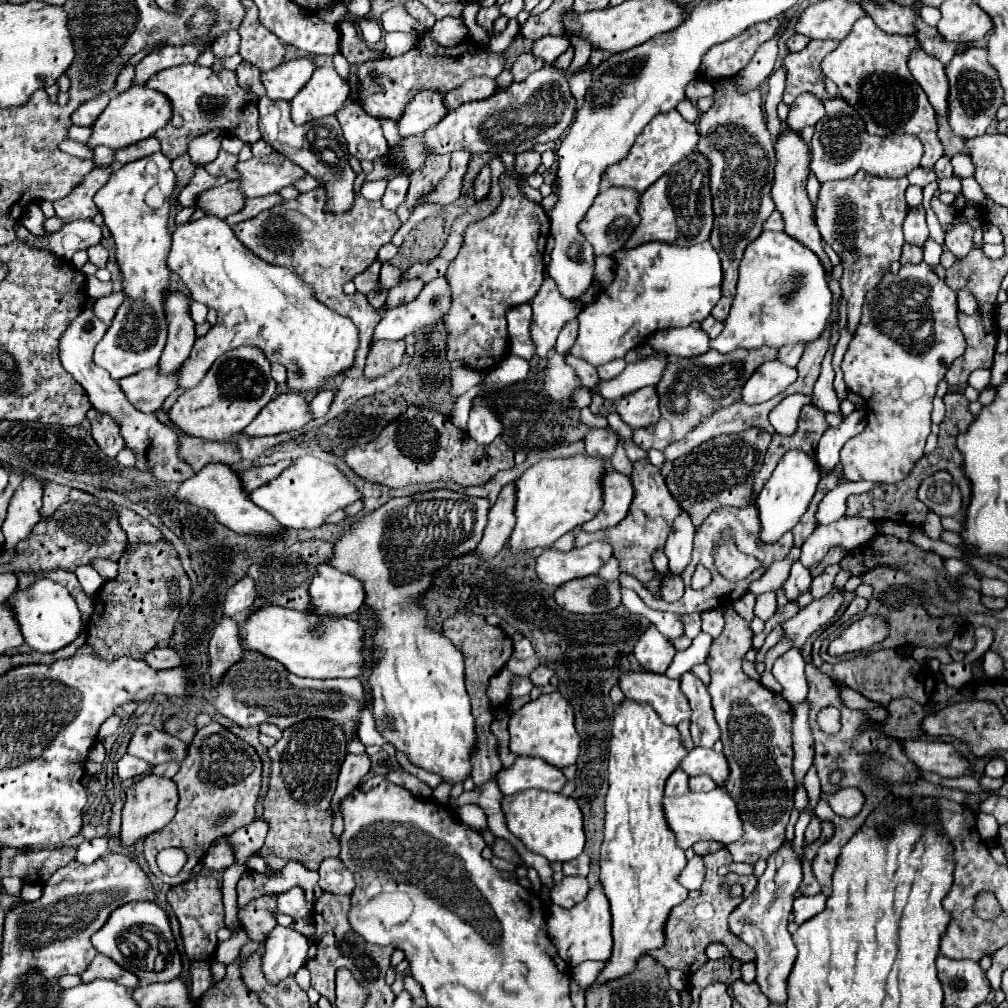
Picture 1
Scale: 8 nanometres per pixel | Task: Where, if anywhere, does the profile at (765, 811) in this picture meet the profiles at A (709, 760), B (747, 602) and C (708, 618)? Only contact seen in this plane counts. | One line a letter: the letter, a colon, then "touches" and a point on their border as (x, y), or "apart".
A: touches (727, 768)
B: touches (738, 614)
C: touches (724, 624)

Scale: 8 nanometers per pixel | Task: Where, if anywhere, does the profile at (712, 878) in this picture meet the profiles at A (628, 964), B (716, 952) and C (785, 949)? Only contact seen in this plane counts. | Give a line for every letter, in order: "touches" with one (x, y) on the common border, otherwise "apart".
A: touches (665, 925)
B: touches (719, 942)
C: touches (735, 934)

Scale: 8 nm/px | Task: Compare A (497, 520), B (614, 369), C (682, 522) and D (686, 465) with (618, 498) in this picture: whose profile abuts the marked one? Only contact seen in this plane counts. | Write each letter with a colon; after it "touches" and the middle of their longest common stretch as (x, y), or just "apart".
A: apart
B: apart
C: apart
D: apart

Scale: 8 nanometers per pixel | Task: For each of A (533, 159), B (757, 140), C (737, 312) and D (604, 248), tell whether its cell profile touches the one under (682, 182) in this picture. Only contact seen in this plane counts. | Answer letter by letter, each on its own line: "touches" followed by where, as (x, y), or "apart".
A: apart
B: touches (710, 189)
C: apart
D: touches (639, 221)

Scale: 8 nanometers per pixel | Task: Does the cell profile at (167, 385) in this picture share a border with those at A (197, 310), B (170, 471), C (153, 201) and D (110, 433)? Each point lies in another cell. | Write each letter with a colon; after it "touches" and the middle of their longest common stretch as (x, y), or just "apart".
A: apart
B: touches (131, 403)
C: touches (137, 372)
D: apart

